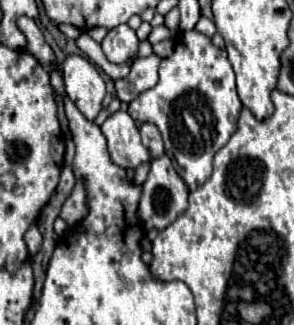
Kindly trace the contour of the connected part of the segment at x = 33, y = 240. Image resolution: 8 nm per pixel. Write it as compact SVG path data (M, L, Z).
M32 225L32 229L28 229L28 233L24 235L24 239L26 239L26 245L28 245L30 255L36 255L40 251L40 245L42 245L42 235L40 235L38 227Z

